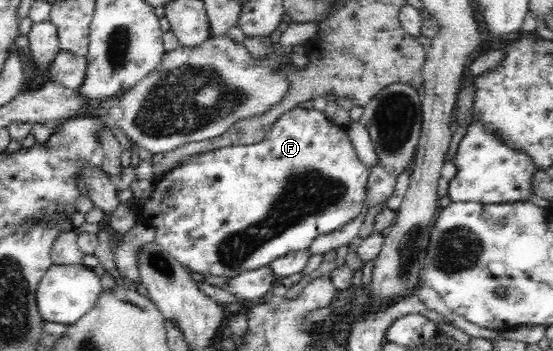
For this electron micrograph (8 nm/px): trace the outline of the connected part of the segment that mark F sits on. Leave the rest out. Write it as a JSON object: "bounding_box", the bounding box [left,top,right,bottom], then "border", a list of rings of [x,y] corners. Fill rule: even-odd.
{"bounding_box":[140,106,370,277],"border":[[[299,106],[289,113],[284,113],[271,126],[263,141],[251,145],[232,145],[222,147],[207,153],[198,154],[190,159],[183,159],[178,166],[163,174],[162,181],[156,183],[152,197],[140,201],[140,218],[148,219],[148,223],[156,229],[156,243],[159,243],[168,253],[171,253],[183,266],[194,273],[202,275],[216,275],[236,277],[245,271],[252,271],[268,265],[274,259],[294,253],[295,251],[308,250],[312,241],[320,235],[328,235],[356,219],[362,212],[367,192],[367,183],[370,168],[364,164],[347,135],[347,129],[329,121],[323,112],[316,109],[303,109]]]}

